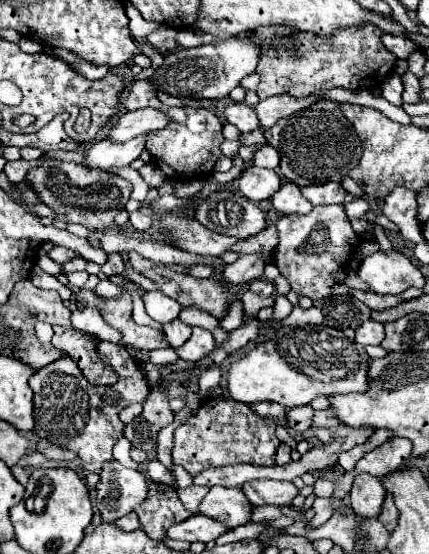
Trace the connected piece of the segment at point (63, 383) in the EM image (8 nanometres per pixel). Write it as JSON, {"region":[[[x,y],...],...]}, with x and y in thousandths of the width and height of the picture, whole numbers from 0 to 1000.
{"region":[[[252,616],[228,619],[233,644],[256,648],[256,662],[275,673],[275,688],[252,699],[219,699],[200,688],[182,659],[163,648],[135,648],[70,681],[70,699],[79,706],[79,782],[117,800],[172,814],[191,829],[191,843],[210,854],[233,854],[238,836],[261,829],[261,807],[284,789],[284,764],[275,745],[303,727],[336,727],[350,695],[317,648],[284,623]]]}

